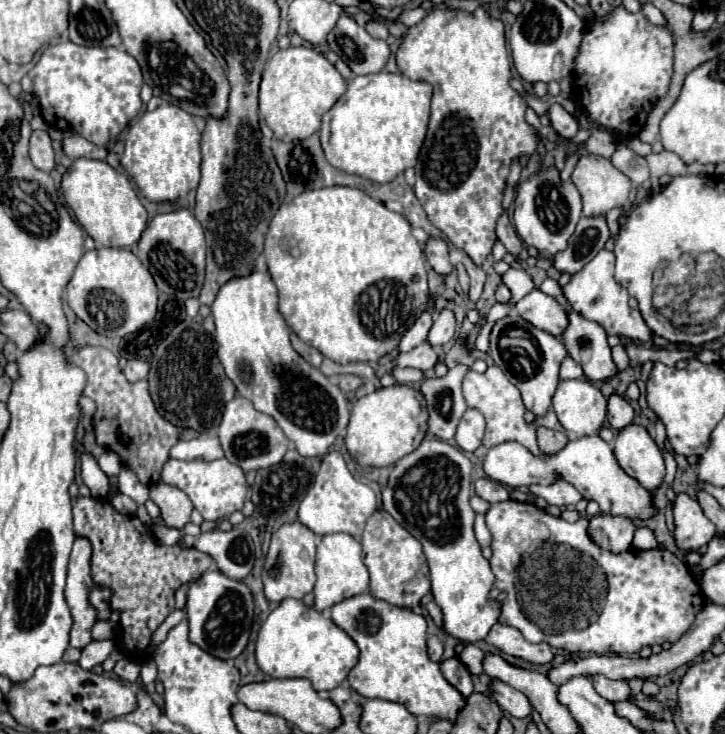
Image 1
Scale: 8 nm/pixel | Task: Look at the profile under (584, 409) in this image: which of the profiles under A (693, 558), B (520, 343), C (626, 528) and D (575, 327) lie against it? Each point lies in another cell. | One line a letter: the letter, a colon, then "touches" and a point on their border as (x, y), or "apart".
A: apart
B: touches (553, 393)
C: apart
D: touches (588, 379)

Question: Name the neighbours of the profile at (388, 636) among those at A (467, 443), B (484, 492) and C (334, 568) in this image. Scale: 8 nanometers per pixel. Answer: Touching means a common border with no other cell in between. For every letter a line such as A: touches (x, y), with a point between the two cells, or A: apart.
A: apart
B: apart
C: touches (346, 599)

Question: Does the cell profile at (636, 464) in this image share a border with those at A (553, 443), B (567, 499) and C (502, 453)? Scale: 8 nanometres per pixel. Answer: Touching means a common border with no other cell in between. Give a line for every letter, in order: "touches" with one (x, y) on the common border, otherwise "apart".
A: apart
B: apart
C: touches (627, 473)

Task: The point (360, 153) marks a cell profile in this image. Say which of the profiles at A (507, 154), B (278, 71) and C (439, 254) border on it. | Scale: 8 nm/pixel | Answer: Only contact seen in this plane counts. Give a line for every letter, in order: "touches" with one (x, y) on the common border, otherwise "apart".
A: touches (427, 83)
B: touches (336, 101)
C: apart

